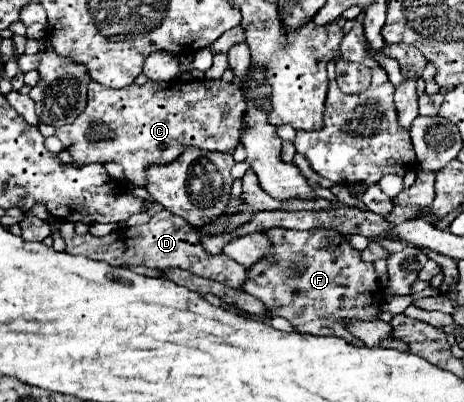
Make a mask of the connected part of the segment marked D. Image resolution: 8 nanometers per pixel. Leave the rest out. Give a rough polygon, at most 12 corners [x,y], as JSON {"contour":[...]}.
{"contour":[[169,210],[135,236],[59,228],[65,252],[111,266],[181,268],[241,288],[245,268],[213,256]]}

